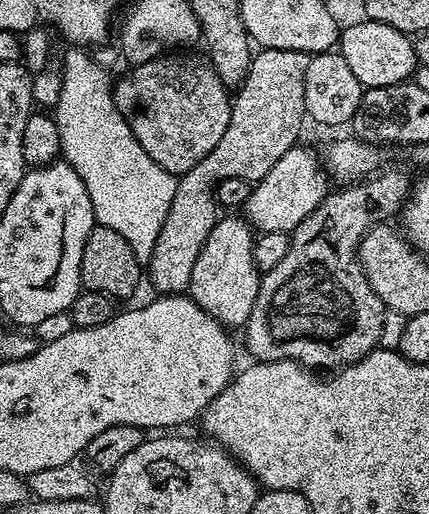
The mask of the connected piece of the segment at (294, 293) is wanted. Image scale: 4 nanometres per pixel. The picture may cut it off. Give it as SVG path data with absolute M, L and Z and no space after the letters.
M377 170L363 180L362 185L344 185L325 195L314 213L291 232L286 257L282 257L274 269L263 272L254 309L242 331L253 360L269 363L289 359L302 367L328 373L362 361L362 357L381 346L386 308L374 289L370 289L357 255L360 238L369 227L383 224L391 215L399 216L410 198L413 180L408 180L404 171L388 170Z

